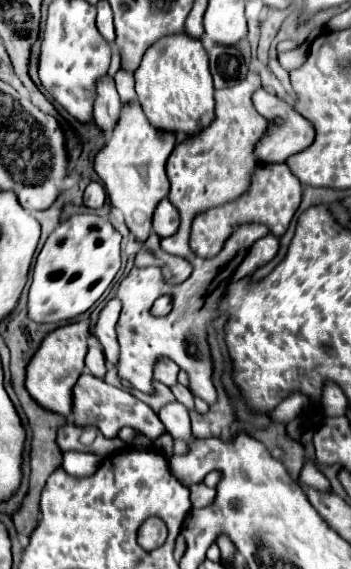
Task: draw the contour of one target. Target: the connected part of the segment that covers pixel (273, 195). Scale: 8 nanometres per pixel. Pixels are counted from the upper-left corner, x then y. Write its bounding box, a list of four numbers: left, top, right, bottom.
[190,164,302,258]

